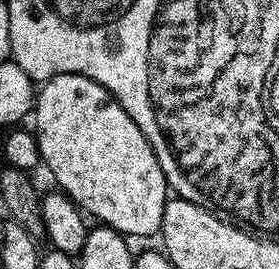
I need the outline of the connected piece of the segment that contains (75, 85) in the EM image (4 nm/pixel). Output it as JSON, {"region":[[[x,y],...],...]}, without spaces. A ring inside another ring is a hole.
{"region":[[[55,75],[52,79],[46,80],[38,88],[35,106],[33,108],[33,130],[39,136],[39,153],[42,162],[47,163],[49,170],[55,174],[55,179],[63,194],[69,196],[88,216],[96,215],[100,224],[112,227],[115,231],[122,231],[124,236],[131,235],[151,235],[160,230],[163,225],[163,214],[165,213],[165,205],[169,198],[169,188],[167,178],[161,169],[161,165],[157,161],[157,157],[153,153],[153,149],[149,145],[149,141],[145,137],[145,133],[141,133],[141,129],[137,129],[137,125],[133,121],[133,117],[129,117],[129,113],[125,113],[125,109],[115,98],[104,89],[101,85],[97,85],[97,81],[93,81],[84,75]]]}

